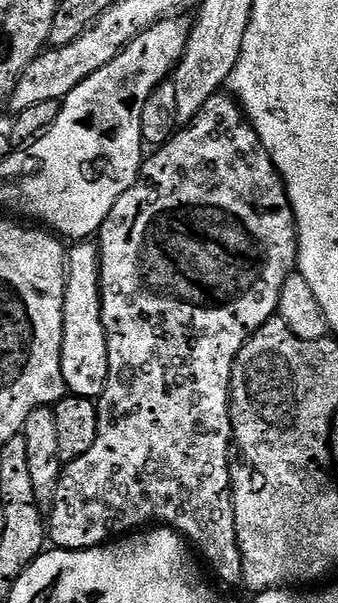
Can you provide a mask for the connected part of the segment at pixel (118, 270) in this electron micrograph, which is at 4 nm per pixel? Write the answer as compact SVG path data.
M217 93L210 97L210 101L198 109L191 123L181 126L167 143L157 146L155 151L156 155L149 154L145 158L136 183L130 185L122 197L118 197L114 209L110 209L98 232L100 312L108 350L108 376L104 392L100 394L96 405L98 437L94 437L94 445L90 445L87 453L64 465L64 472L58 481L58 493L46 519L46 535L53 548L84 551L87 547L99 547L137 529L147 528L149 524L163 525L188 540L206 567L208 562L209 572L212 570L224 583L236 585L241 582L243 573L242 553L239 552L238 535L235 533L234 505L231 503L229 455L232 447L232 418L228 394L232 384L232 366L248 338L277 314L283 286L297 270L296 218L289 203L287 187L276 171L270 153L231 94Z

